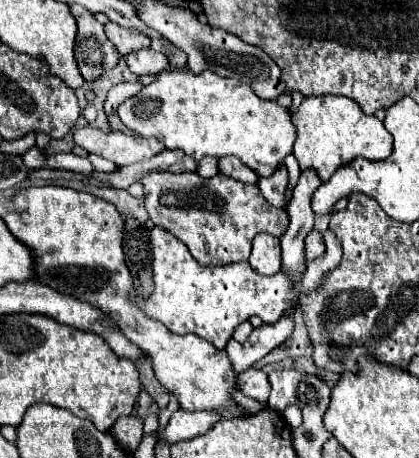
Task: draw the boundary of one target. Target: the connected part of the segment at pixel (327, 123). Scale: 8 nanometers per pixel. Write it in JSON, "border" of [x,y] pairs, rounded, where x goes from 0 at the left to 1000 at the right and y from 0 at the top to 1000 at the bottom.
{"border":[[[757,207],[728,212],[714,238],[699,247],[699,273],[709,282],[699,338],[718,373],[747,369],[776,400],[785,386],[833,352],[866,343],[881,352],[924,347],[938,330],[938,299],[895,251],[866,251],[862,234],[819,207]]]}

